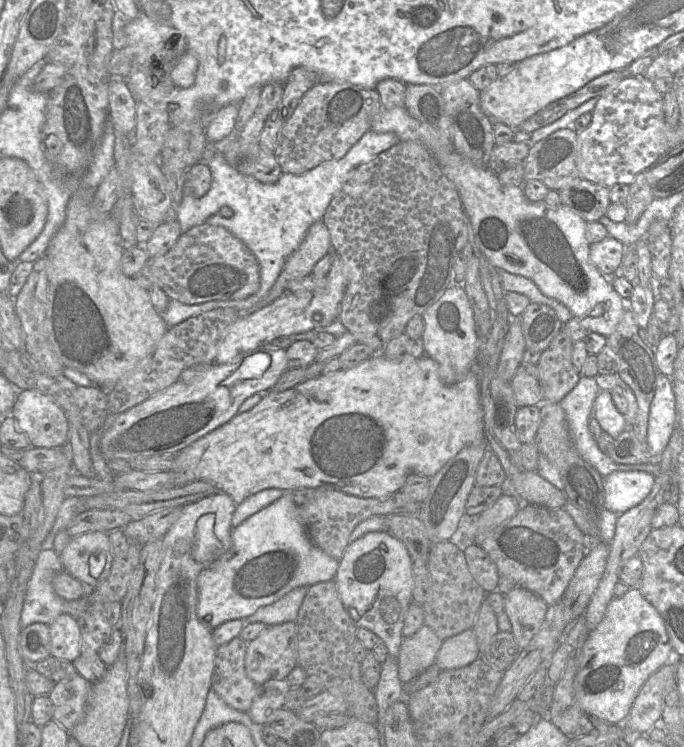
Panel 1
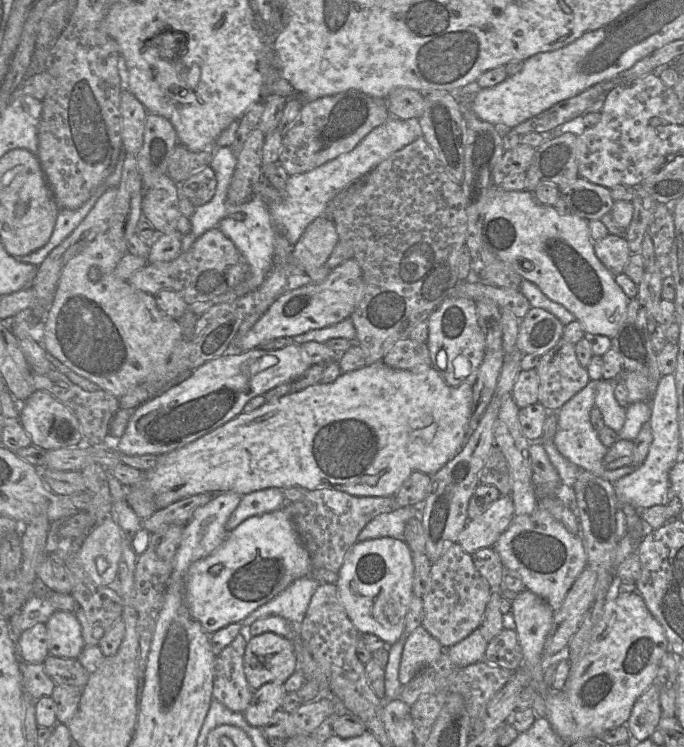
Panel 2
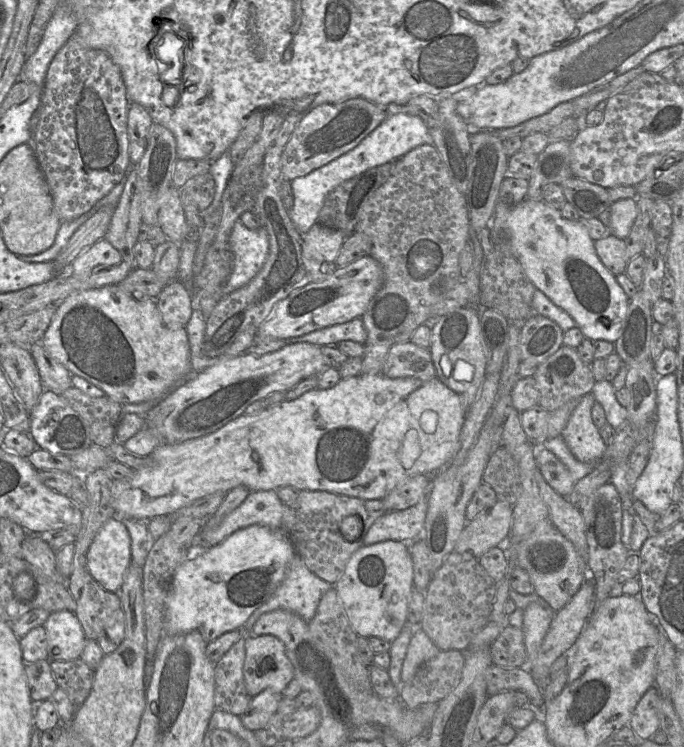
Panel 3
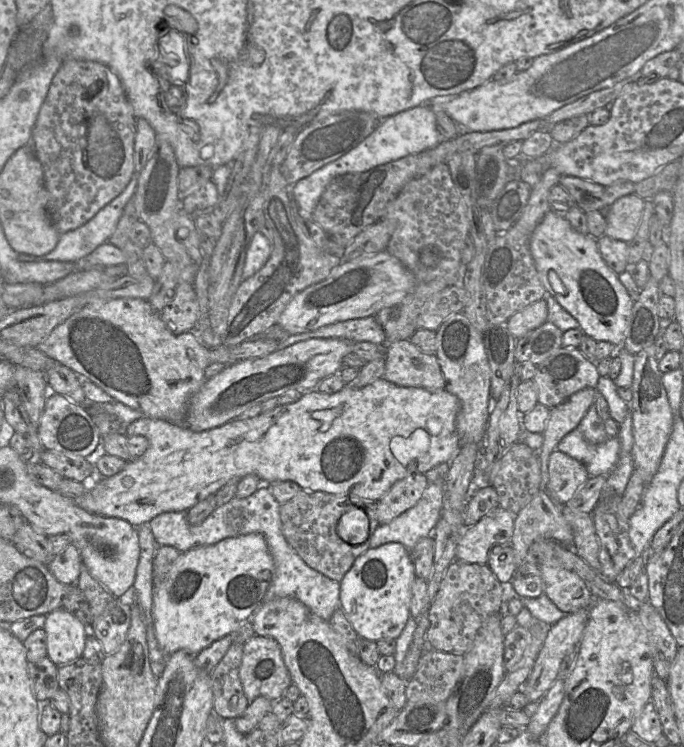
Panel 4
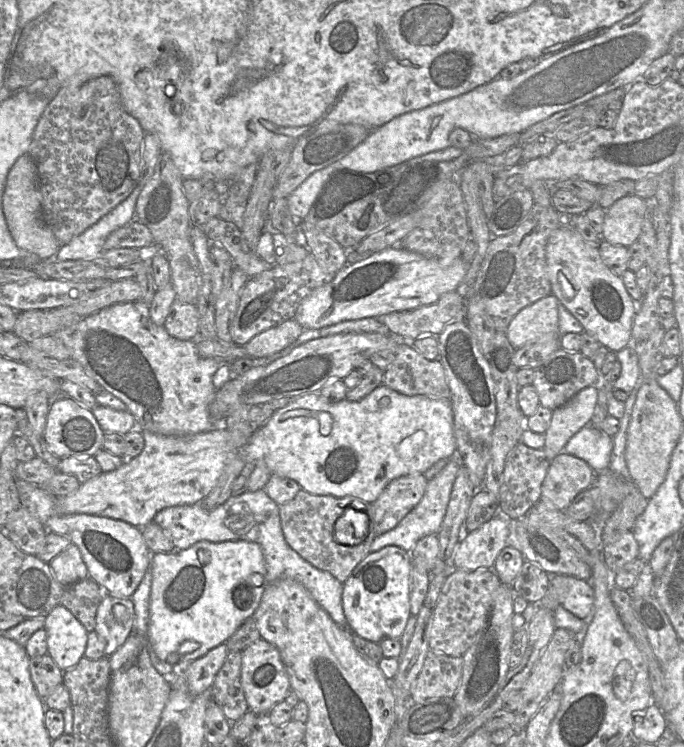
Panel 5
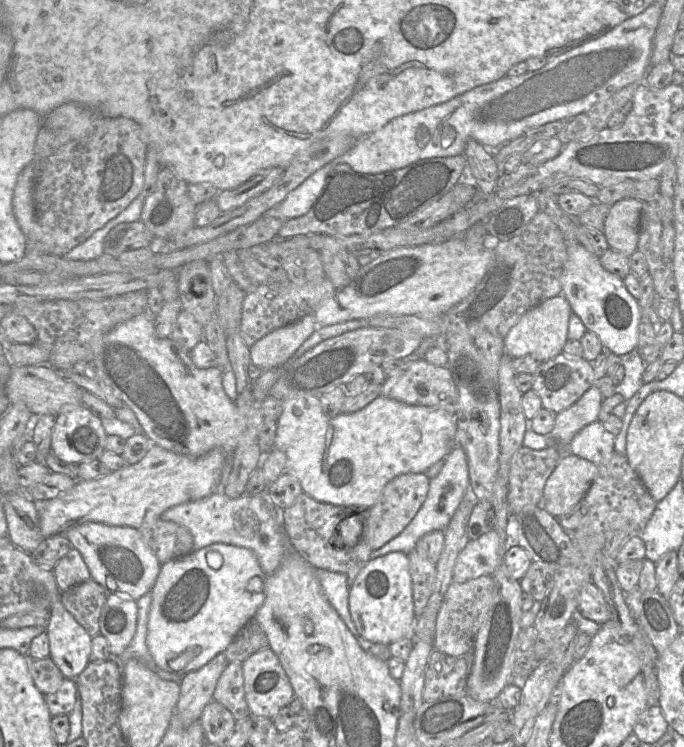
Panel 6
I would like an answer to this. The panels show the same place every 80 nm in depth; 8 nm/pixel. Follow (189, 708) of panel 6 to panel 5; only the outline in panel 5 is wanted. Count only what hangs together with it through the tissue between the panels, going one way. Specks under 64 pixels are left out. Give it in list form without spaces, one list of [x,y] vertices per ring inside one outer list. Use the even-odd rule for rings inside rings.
[[[223,643],[188,664],[185,677],[188,689],[193,695],[210,691],[214,678],[222,667],[228,652],[226,643]]]

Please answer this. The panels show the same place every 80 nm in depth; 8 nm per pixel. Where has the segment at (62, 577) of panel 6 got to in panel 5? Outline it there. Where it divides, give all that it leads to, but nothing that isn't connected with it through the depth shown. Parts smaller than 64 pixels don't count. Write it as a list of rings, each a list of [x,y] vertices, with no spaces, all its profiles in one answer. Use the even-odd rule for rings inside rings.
[[[72,543],[53,558],[49,566],[56,580],[64,587],[89,577],[80,550]]]

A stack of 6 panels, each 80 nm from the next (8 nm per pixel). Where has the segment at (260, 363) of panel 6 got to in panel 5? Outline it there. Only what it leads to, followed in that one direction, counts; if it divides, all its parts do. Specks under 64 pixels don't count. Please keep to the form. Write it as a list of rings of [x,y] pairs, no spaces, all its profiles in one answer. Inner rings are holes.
[[[295,319],[285,321],[253,337],[245,346],[248,357],[262,358],[291,345],[305,329]]]

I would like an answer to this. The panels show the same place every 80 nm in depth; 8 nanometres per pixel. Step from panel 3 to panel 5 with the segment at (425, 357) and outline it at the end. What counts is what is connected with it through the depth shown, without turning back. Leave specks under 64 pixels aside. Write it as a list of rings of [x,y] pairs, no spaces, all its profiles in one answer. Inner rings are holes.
[[[409,341],[398,344],[393,362],[384,371],[383,384],[408,396],[451,397],[440,360],[426,359]]]

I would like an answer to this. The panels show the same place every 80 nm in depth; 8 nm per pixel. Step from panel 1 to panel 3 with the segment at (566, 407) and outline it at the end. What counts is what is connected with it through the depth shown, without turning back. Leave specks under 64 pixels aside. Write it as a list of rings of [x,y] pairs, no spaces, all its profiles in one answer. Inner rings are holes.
[[[592,393],[582,396],[560,434],[573,456],[585,463],[602,460],[607,450],[607,445],[592,420],[594,403]]]

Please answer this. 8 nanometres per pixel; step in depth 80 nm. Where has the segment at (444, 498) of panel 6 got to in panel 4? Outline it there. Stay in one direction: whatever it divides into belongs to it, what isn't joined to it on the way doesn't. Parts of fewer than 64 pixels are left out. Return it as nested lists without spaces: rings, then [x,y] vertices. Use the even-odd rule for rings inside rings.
[[[444,481],[428,483],[416,505],[376,528],[370,540],[370,548],[396,542],[411,550],[420,539],[432,536],[442,512],[444,493]]]

